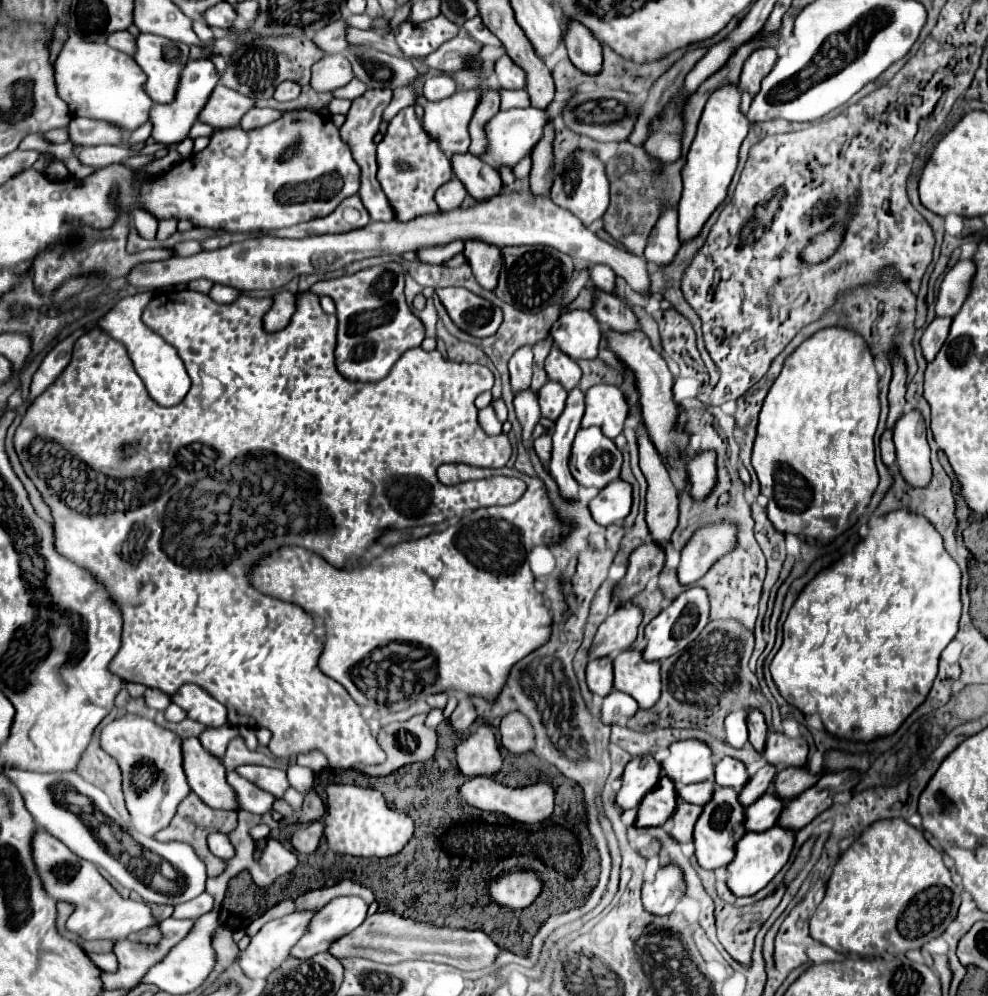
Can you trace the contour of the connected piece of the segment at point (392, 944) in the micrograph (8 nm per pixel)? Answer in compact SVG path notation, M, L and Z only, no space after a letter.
M377 911L373 917L366 917L357 931L345 935L345 939L341 939L329 949L329 953L335 955L337 959L367 957L379 963L401 963L407 959L423 959L423 961L447 963L465 971L491 965L499 951L501 949L483 931L467 931L467 929L451 929L451 927L437 927L431 923L419 923L409 917L397 915L395 911Z

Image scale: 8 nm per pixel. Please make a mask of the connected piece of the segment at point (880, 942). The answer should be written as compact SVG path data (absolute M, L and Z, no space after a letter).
M885 819L873 823L837 861L827 883L825 899L815 909L809 929L811 937L843 955L897 955L919 949L939 937L955 919L961 905L961 889L953 885L951 873L943 863L941 851L929 845L923 831L911 827L903 819Z

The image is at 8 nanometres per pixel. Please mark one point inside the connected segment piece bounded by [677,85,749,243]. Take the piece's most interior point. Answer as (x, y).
(712, 160)

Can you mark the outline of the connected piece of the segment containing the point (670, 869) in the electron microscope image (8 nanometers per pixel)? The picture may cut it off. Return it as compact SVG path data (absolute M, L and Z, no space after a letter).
M675 865L661 867L655 881L643 885L643 907L651 915L667 915L683 897L683 877Z

